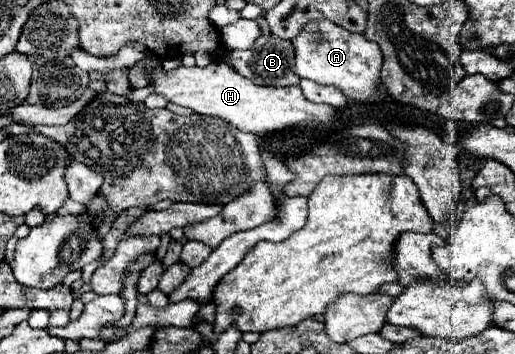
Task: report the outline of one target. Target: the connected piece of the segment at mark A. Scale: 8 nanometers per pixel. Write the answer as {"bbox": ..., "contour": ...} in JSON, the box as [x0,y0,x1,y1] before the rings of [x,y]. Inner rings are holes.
{"bbox":[292,20,382,102],"contour":[[[330,20],[308,22],[302,28],[302,32],[292,40],[292,46],[296,52],[294,72],[300,78],[310,78],[318,84],[328,84],[328,86],[332,84],[356,102],[380,100],[376,86],[380,84],[382,52],[378,44],[368,42],[362,34],[342,30],[338,24]]]}

